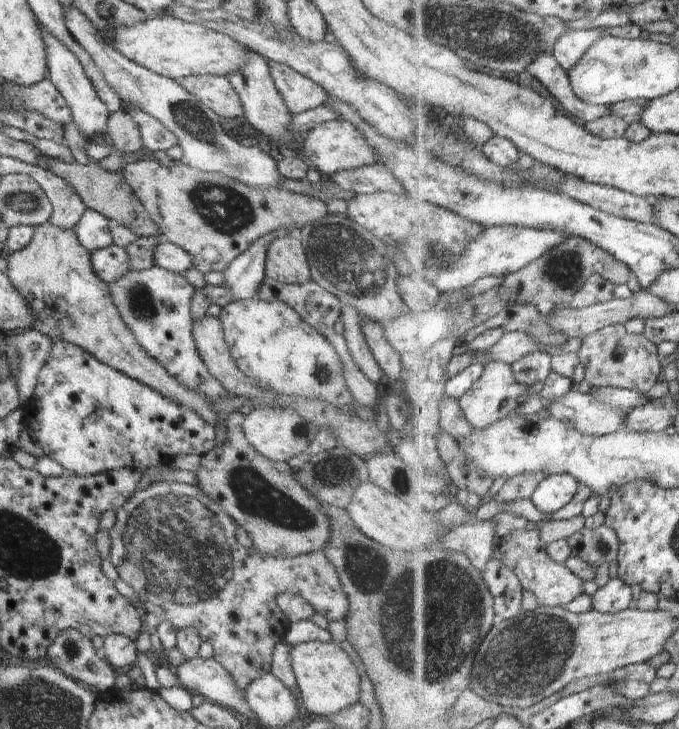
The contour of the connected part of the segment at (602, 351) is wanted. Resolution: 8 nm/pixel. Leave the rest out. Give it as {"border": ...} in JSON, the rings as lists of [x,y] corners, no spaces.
{"border":[[[621,324],[603,328],[585,337],[578,353],[586,370],[584,380],[593,388],[616,387],[645,393],[650,392],[658,384],[658,380],[663,379],[663,366],[660,364],[657,344],[644,333],[631,334]]]}

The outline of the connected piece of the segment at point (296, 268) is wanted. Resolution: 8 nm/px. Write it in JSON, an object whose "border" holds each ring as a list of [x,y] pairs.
{"border":[[[296,233],[273,241],[265,257],[266,277],[287,285],[303,285],[311,280],[304,247]]]}

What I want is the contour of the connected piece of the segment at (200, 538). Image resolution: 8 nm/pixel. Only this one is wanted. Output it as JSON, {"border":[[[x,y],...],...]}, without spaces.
{"border":[[[158,481],[151,483],[142,490],[137,490],[118,510],[115,510],[116,522],[114,526],[109,530],[111,536],[111,556],[110,560],[114,564],[119,577],[132,586],[134,592],[138,594],[142,604],[146,608],[146,611],[152,612],[158,618],[158,620],[168,621],[173,624],[176,630],[180,630],[186,627],[194,627],[198,631],[200,638],[203,641],[210,642],[213,646],[214,657],[234,679],[237,687],[244,691],[245,688],[257,678],[264,676],[266,673],[271,672],[272,653],[274,646],[285,638],[285,632],[289,628],[289,620],[287,616],[279,609],[276,597],[280,593],[284,593],[284,590],[288,590],[288,593],[296,593],[298,596],[304,598],[304,600],[312,600],[312,608],[318,614],[322,614],[329,621],[342,621],[344,616],[347,615],[349,609],[348,599],[345,598],[343,590],[332,566],[332,563],[324,556],[324,553],[320,551],[309,552],[308,554],[301,554],[295,557],[291,556],[279,556],[273,557],[265,552],[260,552],[256,547],[244,547],[236,539],[236,532],[238,526],[231,519],[231,516],[226,514],[225,510],[213,500],[197,485],[189,485],[186,483],[176,481]]]}

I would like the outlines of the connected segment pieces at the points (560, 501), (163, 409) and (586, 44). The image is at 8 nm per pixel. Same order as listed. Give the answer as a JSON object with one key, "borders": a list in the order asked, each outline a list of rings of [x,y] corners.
{"borders":[[[[554,474],[539,484],[531,499],[542,512],[556,514],[574,500],[580,486],[580,481],[574,475]]],[[[51,338],[51,341],[53,342],[51,355],[38,373],[34,394],[22,406],[22,409],[24,411],[25,427],[31,432],[33,439],[40,445],[44,454],[47,457],[52,458],[52,460],[55,460],[60,466],[63,466],[68,474],[90,476],[115,471],[116,469],[121,468],[137,468],[142,472],[154,467],[160,467],[161,465],[170,466],[173,462],[173,458],[178,456],[178,454],[186,454],[186,456],[188,456],[188,454],[196,454],[196,456],[203,457],[214,448],[214,438],[216,438],[214,426],[208,424],[195,412],[183,409],[180,405],[176,405],[175,402],[168,400],[165,396],[152,390],[149,386],[146,386],[145,384],[126,376],[119,370],[100,362],[89,352],[86,352],[83,348],[77,347],[75,344],[68,342],[67,340],[54,340]]],[[[574,29],[560,38],[553,54],[569,72],[584,58],[589,48],[604,36],[601,29]]]]}

